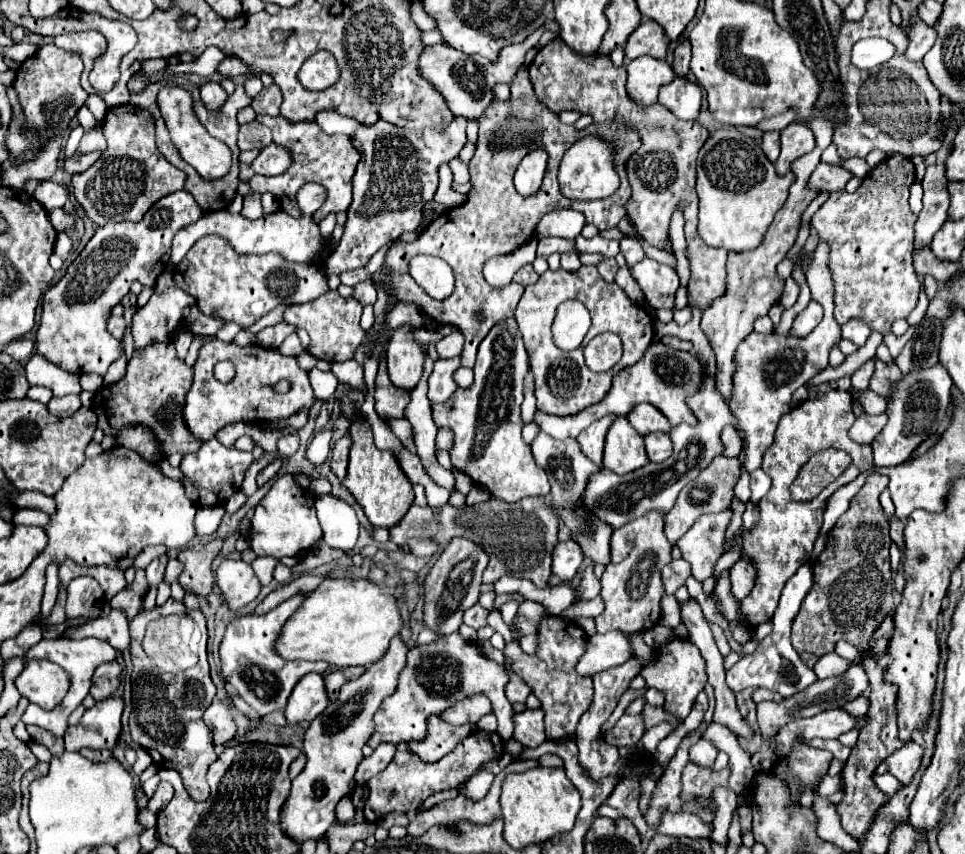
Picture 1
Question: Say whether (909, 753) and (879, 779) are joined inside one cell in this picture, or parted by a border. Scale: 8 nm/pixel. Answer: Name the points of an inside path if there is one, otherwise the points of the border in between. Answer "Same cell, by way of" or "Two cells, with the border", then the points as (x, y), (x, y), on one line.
Two cells, with the border (875, 773), (890, 773), (892, 774), (892, 776), (895, 776), (903, 785)

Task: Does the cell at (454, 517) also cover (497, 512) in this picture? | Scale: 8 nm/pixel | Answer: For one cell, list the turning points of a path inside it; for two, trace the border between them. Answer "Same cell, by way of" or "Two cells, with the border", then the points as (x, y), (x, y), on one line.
Same cell, by way of (476, 521)

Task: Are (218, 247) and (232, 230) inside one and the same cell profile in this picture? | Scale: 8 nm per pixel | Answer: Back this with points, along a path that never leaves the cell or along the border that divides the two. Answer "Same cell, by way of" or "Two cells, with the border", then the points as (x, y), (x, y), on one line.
Two cells, with the border (181, 261), (200, 238), (210, 234), (217, 234), (225, 238), (238, 254), (264, 254)

